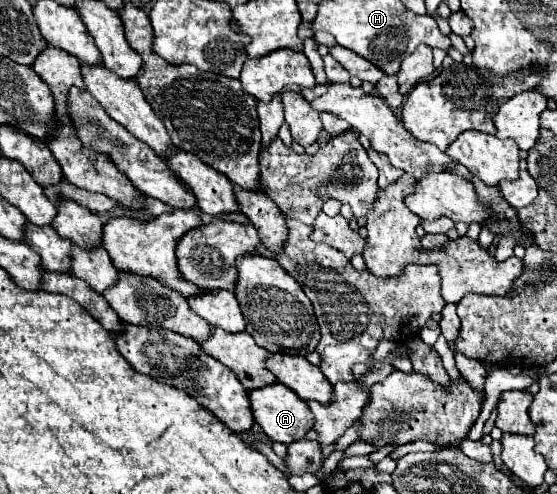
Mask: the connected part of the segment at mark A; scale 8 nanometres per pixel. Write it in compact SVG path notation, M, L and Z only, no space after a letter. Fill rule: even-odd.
M279 382L257 388L257 390L249 390L249 402L251 402L251 412L255 422L265 430L269 440L289 444L289 442L301 440L303 434L311 428L311 410L307 402Z

